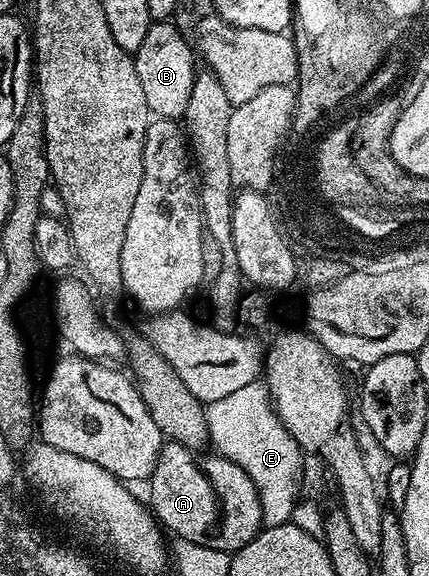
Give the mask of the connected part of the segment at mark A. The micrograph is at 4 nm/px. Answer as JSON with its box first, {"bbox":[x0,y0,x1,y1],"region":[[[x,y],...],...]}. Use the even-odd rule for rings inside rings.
{"bbox":[149,442,264,553],"region":[[[164,442],[155,462],[155,468],[149,476],[149,484],[151,483],[150,510],[156,520],[168,532],[171,530],[178,540],[184,539],[193,545],[205,545],[205,549],[217,549],[228,553],[240,551],[252,537],[259,534],[264,526],[258,489],[255,488],[249,474],[241,465],[235,464],[233,460],[218,453],[203,454],[205,453],[196,454],[194,450],[177,442]]]}

